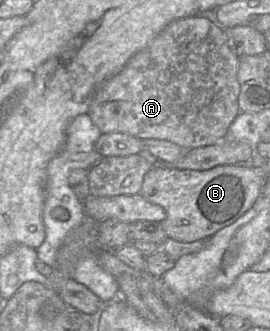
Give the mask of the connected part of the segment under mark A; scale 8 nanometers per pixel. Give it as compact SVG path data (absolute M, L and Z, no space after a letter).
M201 16L176 19L118 74L96 89L87 114L102 134L125 133L142 140L167 140L187 150L214 145L226 139L230 125L241 112L238 63L239 57L226 43L224 28Z

